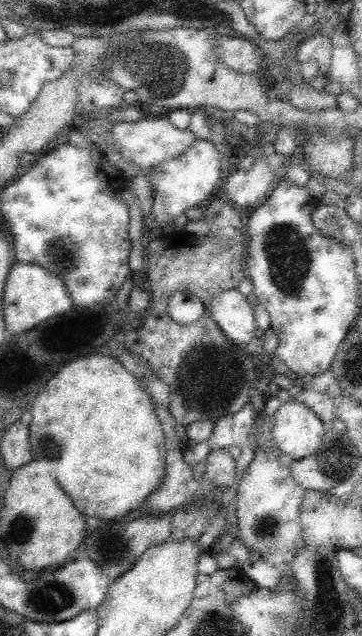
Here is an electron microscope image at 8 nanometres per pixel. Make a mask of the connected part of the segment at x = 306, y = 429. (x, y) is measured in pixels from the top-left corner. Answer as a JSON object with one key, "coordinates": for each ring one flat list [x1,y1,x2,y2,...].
{"coordinates":[[290,399,272,417,270,442,291,461,300,460,319,449,326,428,308,405]]}

